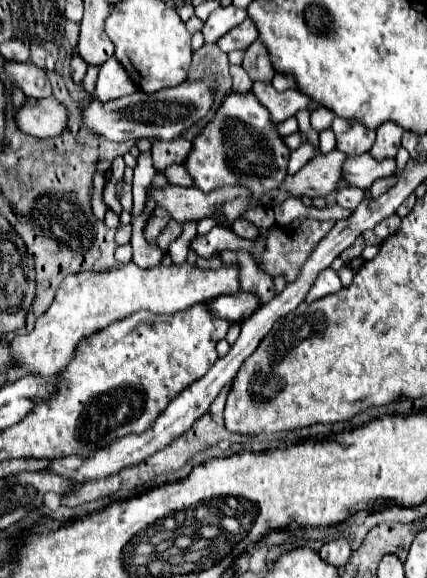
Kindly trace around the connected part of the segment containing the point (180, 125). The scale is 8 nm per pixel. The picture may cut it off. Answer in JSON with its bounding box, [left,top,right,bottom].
[82,79,212,141]

